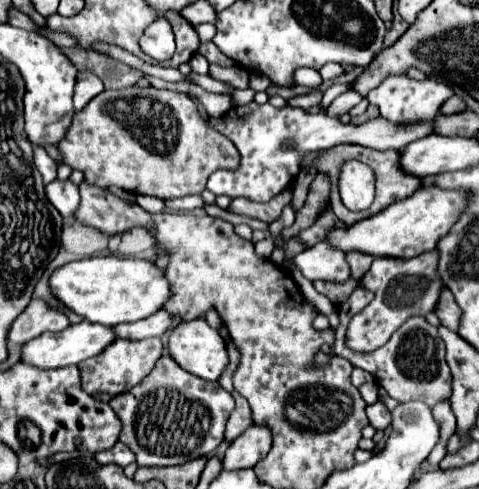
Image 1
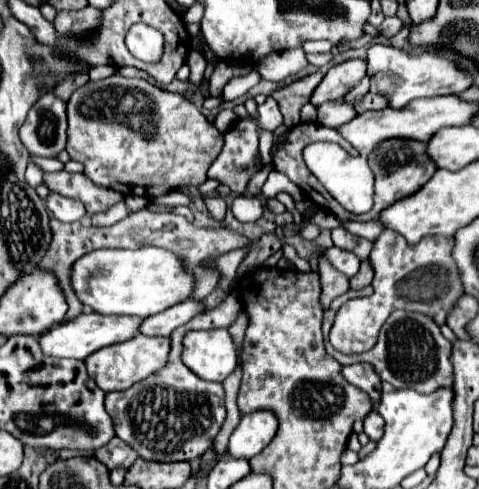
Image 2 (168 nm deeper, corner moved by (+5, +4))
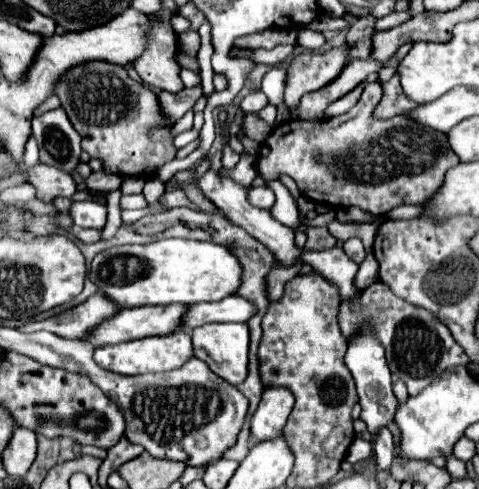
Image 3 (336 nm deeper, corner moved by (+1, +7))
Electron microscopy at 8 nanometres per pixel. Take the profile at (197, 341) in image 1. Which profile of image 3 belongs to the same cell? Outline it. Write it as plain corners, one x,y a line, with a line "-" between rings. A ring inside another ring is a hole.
209,323
191,331
195,357
205,361
209,369
229,381
231,385
241,383
247,377
247,351
249,351
249,329
245,323

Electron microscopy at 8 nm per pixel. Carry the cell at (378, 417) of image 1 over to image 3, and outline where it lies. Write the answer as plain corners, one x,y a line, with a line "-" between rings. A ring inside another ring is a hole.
387,427
377,431
375,439
373,439
373,453
377,457
379,469
389,469
389,465
393,461
393,451
395,451
395,443
393,443
391,431

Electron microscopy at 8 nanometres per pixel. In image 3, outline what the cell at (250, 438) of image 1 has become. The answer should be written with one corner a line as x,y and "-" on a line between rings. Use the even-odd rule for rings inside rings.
269,387
263,391
259,407
251,417
251,435
257,441
277,439
293,409
293,395
287,389

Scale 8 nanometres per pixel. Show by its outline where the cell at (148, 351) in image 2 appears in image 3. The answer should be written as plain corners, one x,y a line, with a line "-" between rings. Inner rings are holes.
177,331
169,335
157,335
157,337
143,337
129,343
119,345
107,345
95,349
93,359
97,365
101,365
107,371
119,373
119,375
143,375
143,373
157,373
157,371
171,371
181,367
189,357
193,355
191,347
191,335
187,331

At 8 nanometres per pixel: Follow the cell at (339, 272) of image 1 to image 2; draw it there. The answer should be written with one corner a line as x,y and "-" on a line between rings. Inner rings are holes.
329,248
327,252
327,258
331,260
331,264
339,270
339,272
343,272
345,276
355,276
357,274
357,270
359,270
359,258
353,254
353,252
349,252
349,250
341,250
341,248

